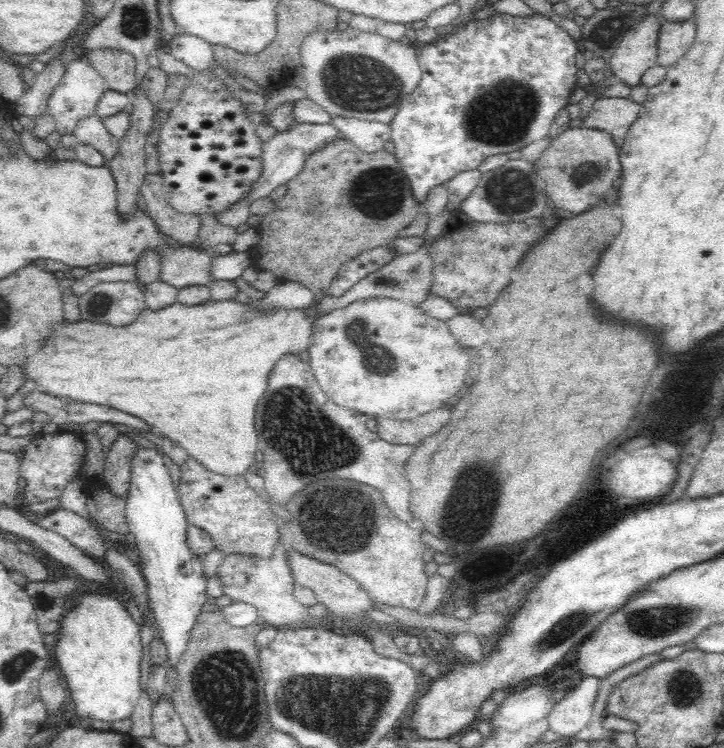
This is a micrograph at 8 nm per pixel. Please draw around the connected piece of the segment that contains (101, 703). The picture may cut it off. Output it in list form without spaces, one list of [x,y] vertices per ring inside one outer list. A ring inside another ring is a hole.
[[[86,592],[62,618],[56,660],[68,680],[68,694],[74,698],[70,698],[70,706],[78,716],[104,722],[100,726],[130,718],[142,696],[142,688],[138,686],[140,658],[140,626],[118,598]]]

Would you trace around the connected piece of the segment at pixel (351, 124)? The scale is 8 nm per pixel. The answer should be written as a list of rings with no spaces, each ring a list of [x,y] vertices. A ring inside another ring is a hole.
[[[332,116],[332,124],[336,126],[338,132],[342,132],[346,136],[346,140],[350,140],[354,146],[358,146],[366,154],[384,150],[386,142],[392,140],[390,124],[342,118],[342,116]]]

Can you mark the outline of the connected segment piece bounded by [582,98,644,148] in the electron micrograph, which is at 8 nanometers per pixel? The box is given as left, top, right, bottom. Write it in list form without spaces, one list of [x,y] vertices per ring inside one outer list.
[[[600,98],[596,104],[592,104],[582,128],[604,130],[614,138],[616,146],[622,148],[630,126],[638,120],[642,110],[644,106],[632,102],[630,98]]]

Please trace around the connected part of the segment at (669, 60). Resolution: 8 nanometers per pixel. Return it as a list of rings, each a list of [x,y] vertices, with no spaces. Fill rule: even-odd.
[[[696,18],[682,22],[664,22],[658,32],[658,66],[674,66],[696,40]]]

